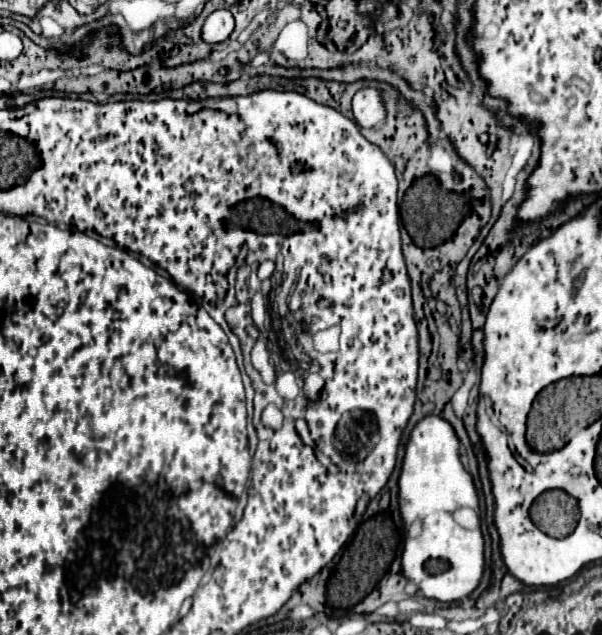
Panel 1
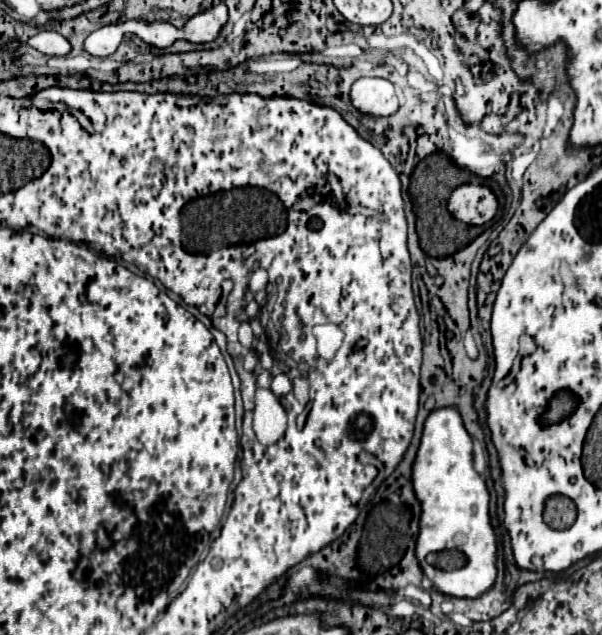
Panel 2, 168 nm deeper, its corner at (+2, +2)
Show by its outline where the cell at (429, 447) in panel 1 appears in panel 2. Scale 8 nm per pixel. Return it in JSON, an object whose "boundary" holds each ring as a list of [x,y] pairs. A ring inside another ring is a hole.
{"boundary":[[[437,408],[429,414],[413,464],[413,488],[423,508],[415,552],[425,576],[447,596],[479,598],[491,590],[497,578],[497,538],[489,520],[489,490],[473,468],[473,442],[455,408]]]}

